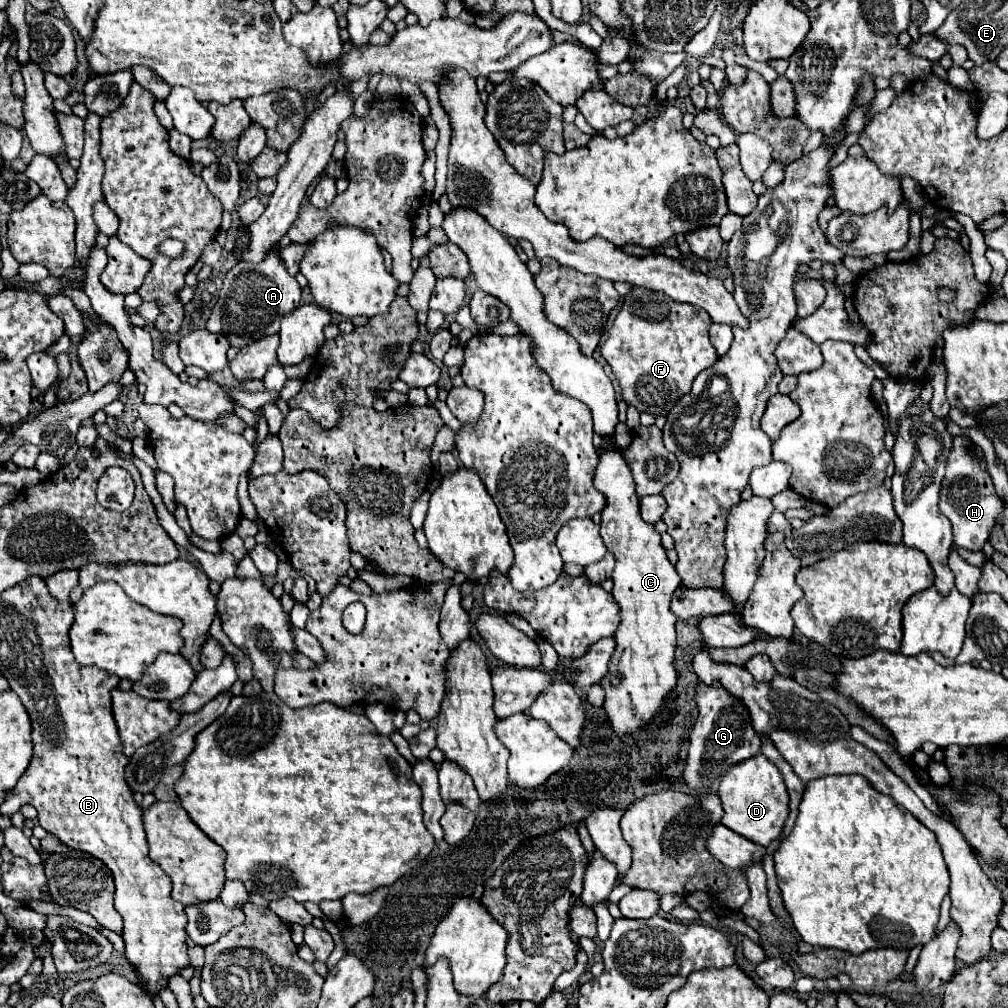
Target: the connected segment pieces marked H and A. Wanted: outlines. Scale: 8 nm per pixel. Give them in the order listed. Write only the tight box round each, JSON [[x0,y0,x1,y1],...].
[[939,437,1003,551],[205,249,301,349]]

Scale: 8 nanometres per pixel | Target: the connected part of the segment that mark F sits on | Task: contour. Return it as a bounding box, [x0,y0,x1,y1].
[601,287,719,417]

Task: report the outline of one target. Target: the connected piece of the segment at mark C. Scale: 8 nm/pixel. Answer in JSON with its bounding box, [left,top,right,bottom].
[593,443,681,737]

